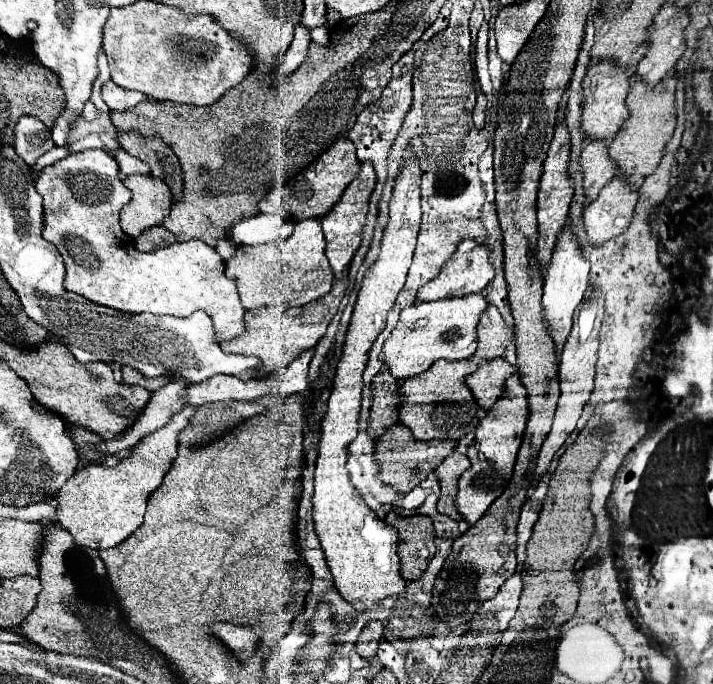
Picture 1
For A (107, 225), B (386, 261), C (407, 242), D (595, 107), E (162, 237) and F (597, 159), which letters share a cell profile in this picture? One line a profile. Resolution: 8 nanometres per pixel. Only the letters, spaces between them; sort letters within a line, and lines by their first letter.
A
B C
D
E
F

